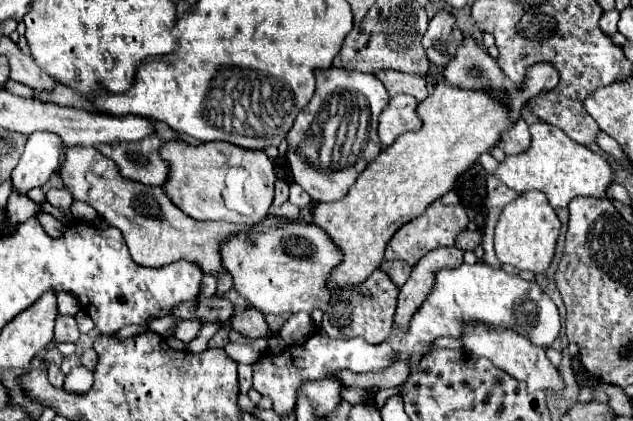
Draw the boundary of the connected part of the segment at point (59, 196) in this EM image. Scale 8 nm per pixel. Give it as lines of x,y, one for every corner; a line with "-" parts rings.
50,189
50,197
48,197
50,205
54,207
70,207
72,205
72,195
68,189

